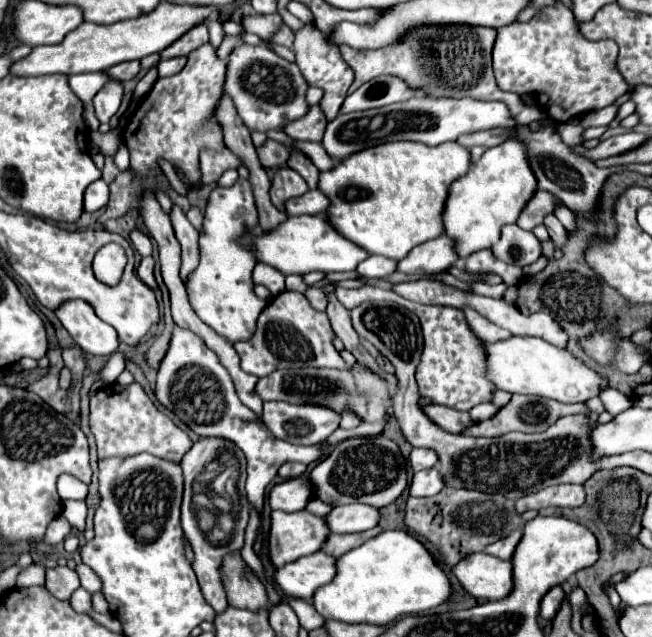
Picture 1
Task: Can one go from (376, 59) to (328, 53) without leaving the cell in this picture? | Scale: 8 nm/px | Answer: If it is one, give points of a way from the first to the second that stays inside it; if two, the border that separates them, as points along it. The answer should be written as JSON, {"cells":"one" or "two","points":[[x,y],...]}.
{"cells":"two","points":[[337,45],[345,63],[354,71],[355,78],[350,86],[349,93]]}

